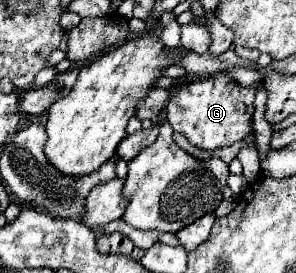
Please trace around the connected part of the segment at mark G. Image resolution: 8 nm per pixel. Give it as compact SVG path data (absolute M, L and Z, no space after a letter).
M226 74L198 80L188 86L180 86L180 90L170 98L166 120L170 122L172 130L182 132L190 140L190 144L202 150L226 148L244 140L254 130L252 116L255 94L255 89L240 86Z

